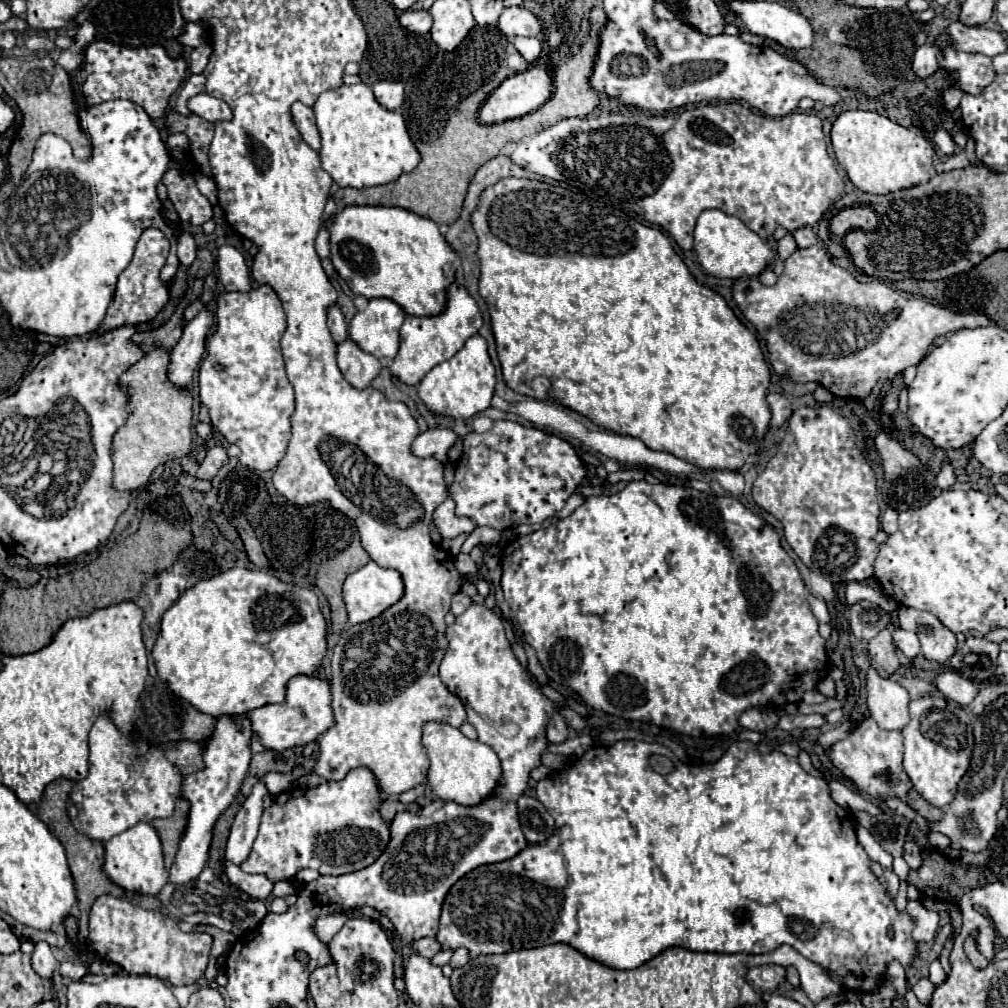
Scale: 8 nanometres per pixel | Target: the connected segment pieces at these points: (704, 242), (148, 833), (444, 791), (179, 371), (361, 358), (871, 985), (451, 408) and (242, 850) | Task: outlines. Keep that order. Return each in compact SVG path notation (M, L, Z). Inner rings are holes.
M708 209L698 217L694 231L694 251L698 263L708 275L728 279L756 277L774 261L774 253L754 231L750 231L738 217L718 209Z
M138 823L138 825L130 827L128 831L108 839L104 843L102 871L114 885L118 885L126 891L134 891L134 893L142 893L142 895L158 895L158 891L168 883L168 871L164 867L162 843L160 843L154 827L150 823Z
M428 721L422 725L422 745L430 759L428 785L432 791L446 801L456 801L460 805L474 805L486 799L502 777L502 767L498 755L482 741L472 741L456 727L446 723Z
M202 309L198 317L194 317L186 327L178 341L178 345L170 351L170 365L168 365L168 379L174 387L186 389L192 385L194 369L198 367L204 355L204 341L206 333L212 325L212 313Z
M352 339L338 345L338 367L346 381L356 389L366 389L382 369L382 361L364 353Z
M618 741L612 747L588 749L582 757L566 763L564 771L554 771L550 773L550 777L538 781L536 797L556 819L556 829L552 837L548 837L544 843L528 845L512 859L480 865L450 887L442 905L440 929L436 935L436 941L444 951L466 947L470 951L470 957L474 959L478 955L500 955L508 951L566 943L582 955L610 969L634 969L650 961L662 949L674 945L690 951L758 955L774 951L782 943L788 943L798 949L806 959L822 963L822 967L830 967L830 971L838 971L838 979L842 979L848 989L862 989L860 993L874 993L878 989L886 973L886 965L892 959L898 959L904 967L908 967L918 953L918 945L912 941L912 919L906 913L896 911L894 901L884 891L884 885L870 871L870 857L856 839L854 815L844 811L830 799L828 783L824 779L804 773L804 769L798 765L798 759L784 755L782 751L774 749L770 753L760 753L754 743L738 741L716 763L686 765L664 745ZM824 921L830 921L836 929L822 927ZM890 925L894 925L894 939L886 935Z
M472 335L452 359L436 365L418 383L418 397L422 399L422 403L430 413L446 415L454 419L470 419L476 413L490 407L494 385L496 385L496 371L488 357L486 341L480 335Z
M262 781L254 783L252 793L246 797L246 801L242 803L242 807L232 823L228 847L226 847L226 859L230 859L236 865L240 865L246 859L246 855L250 853L250 847L252 847L256 833L258 833L260 815L264 811L262 799L266 795L268 795L266 785Z

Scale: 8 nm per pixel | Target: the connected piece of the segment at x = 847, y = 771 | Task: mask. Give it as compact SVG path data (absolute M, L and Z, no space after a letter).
M866 719L846 739L830 747L830 759L860 791L876 801L886 801L888 797L904 797L906 791L912 789L912 783L902 769L902 751L904 745L900 731L880 729L874 719Z

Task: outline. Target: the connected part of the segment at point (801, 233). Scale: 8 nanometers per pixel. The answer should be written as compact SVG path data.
M800 227L792 233L792 237L798 247L812 247L812 245L816 245L816 239L818 239L812 227Z

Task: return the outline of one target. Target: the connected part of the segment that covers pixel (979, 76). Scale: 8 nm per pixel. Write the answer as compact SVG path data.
M950 47L942 51L938 59L940 67L944 67L954 77L954 83L970 95L978 95L978 91L982 91L996 75L992 69L992 59L986 55L962 53Z

